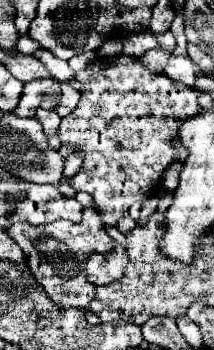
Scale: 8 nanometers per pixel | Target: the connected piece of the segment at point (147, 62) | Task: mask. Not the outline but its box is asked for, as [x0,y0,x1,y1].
[141,49,171,72]

